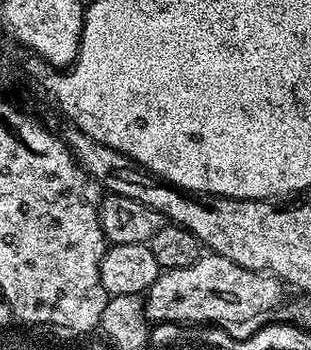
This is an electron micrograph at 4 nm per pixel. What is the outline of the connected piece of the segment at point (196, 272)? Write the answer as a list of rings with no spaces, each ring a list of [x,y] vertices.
[[[205,253],[190,268],[165,270],[154,280],[146,295],[146,313],[153,323],[204,322],[202,324],[226,324],[224,322],[248,322],[259,314],[275,311],[281,302],[285,301],[285,283],[272,274],[259,274],[257,270],[242,268],[234,264],[234,260],[226,260],[220,254]]]

